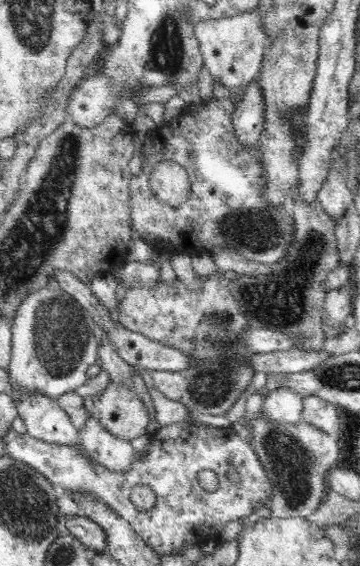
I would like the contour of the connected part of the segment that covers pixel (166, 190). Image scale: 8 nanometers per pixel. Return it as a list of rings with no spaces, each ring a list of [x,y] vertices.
[[[172,159],[161,161],[148,183],[157,199],[173,207],[188,199],[191,187],[188,172]]]

